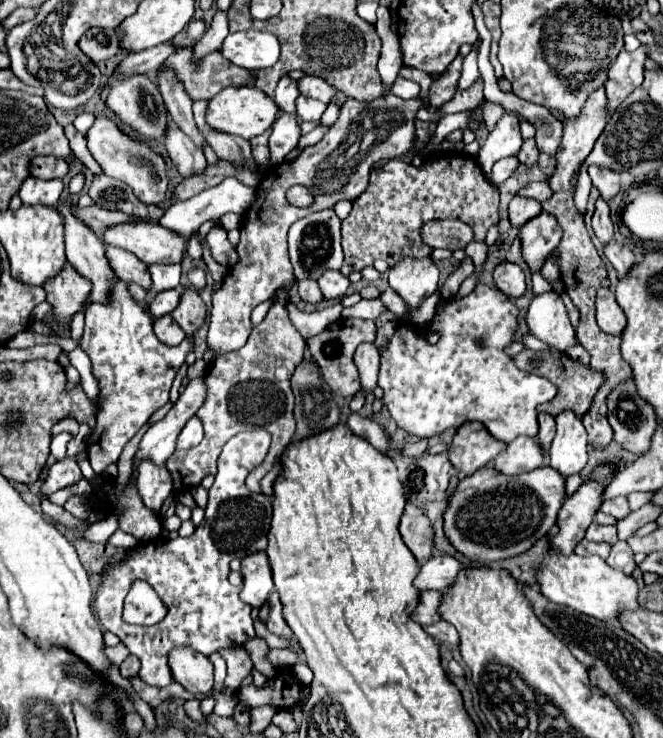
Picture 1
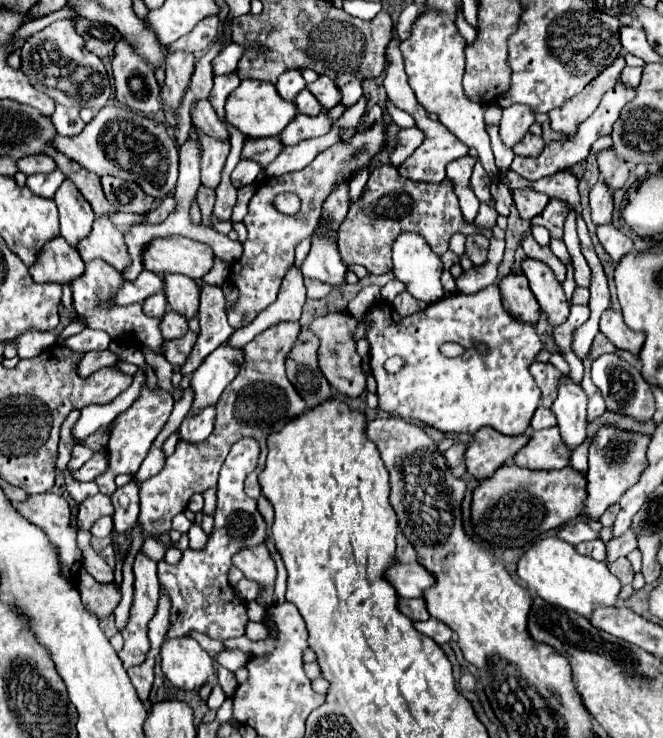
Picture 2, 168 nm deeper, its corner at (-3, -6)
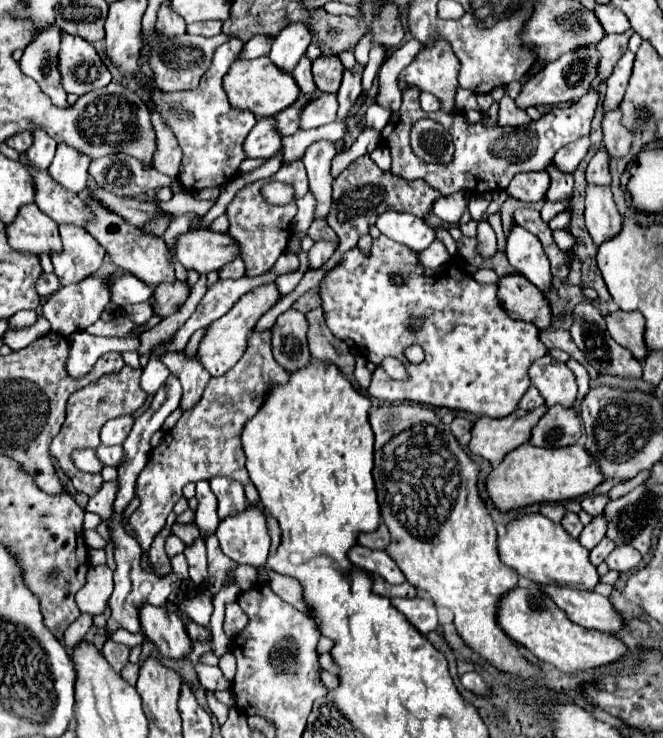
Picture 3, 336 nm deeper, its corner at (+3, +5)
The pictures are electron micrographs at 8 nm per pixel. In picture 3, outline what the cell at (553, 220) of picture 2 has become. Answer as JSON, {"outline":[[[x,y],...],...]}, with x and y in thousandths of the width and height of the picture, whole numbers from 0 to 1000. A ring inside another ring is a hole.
{"outline":[[[830,224],[824,232],[830,234],[830,256],[824,262],[824,272],[842,275],[842,272],[860,270],[863,267],[863,253],[866,253],[866,240],[854,237],[854,234],[845,234],[836,224]]]}

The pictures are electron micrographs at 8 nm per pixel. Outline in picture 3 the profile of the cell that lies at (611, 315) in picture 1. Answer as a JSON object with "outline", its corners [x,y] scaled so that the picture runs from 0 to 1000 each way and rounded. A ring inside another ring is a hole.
{"outline":[[[926,421],[911,427],[917,451],[923,454],[926,462],[932,462],[938,470],[944,470],[962,489],[974,486],[974,470],[971,470],[971,430],[965,421],[941,424],[941,421]]]}

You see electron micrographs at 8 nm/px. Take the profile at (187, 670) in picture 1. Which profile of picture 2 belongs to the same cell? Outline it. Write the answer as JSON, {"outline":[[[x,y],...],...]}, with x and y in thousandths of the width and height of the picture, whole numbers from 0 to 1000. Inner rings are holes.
{"outline":[[[253,864],[241,875],[241,902],[250,919],[275,935],[299,935],[323,916],[323,894],[287,864]]]}

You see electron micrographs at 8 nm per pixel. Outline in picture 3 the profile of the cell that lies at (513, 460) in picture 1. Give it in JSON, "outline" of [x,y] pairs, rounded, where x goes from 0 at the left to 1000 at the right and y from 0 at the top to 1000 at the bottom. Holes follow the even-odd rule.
{"outline":[[[836,549],[821,560],[821,565],[802,581],[799,603],[827,606],[827,608],[857,606],[875,595],[875,587],[878,587],[878,579],[866,554]]]}

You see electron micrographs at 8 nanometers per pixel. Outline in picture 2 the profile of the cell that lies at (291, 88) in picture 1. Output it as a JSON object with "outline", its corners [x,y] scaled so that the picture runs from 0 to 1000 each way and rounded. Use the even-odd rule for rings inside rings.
{"outline":[[[431,95],[422,100],[416,119],[425,127],[428,136],[443,136],[443,130],[462,117],[459,106],[456,106],[456,95]]]}

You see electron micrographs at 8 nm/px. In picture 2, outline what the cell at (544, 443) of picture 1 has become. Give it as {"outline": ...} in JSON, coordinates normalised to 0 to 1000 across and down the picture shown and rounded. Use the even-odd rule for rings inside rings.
{"outline":[[[811,550],[805,564],[802,564],[802,572],[799,572],[799,580],[802,583],[821,583],[821,580],[830,580],[839,575],[839,564],[833,561],[830,553],[821,553],[821,550]]]}

